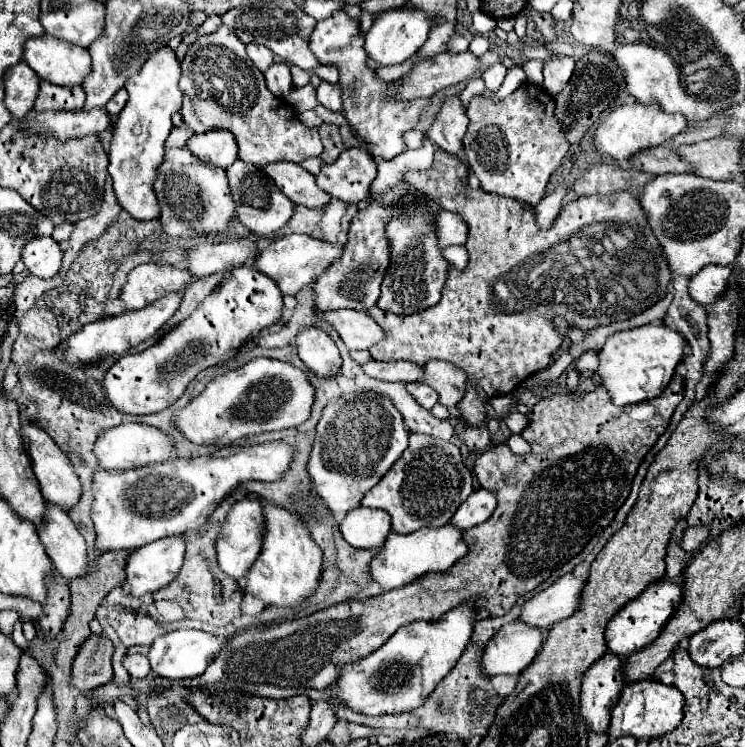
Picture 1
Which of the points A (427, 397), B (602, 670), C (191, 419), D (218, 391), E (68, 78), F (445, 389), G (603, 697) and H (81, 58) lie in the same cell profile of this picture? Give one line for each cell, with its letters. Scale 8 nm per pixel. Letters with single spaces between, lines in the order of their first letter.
A
B G
C D
E H
F

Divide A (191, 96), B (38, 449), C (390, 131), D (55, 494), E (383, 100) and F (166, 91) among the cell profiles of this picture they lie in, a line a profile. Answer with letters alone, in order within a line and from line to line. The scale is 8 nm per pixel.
A
B D
C E
F

